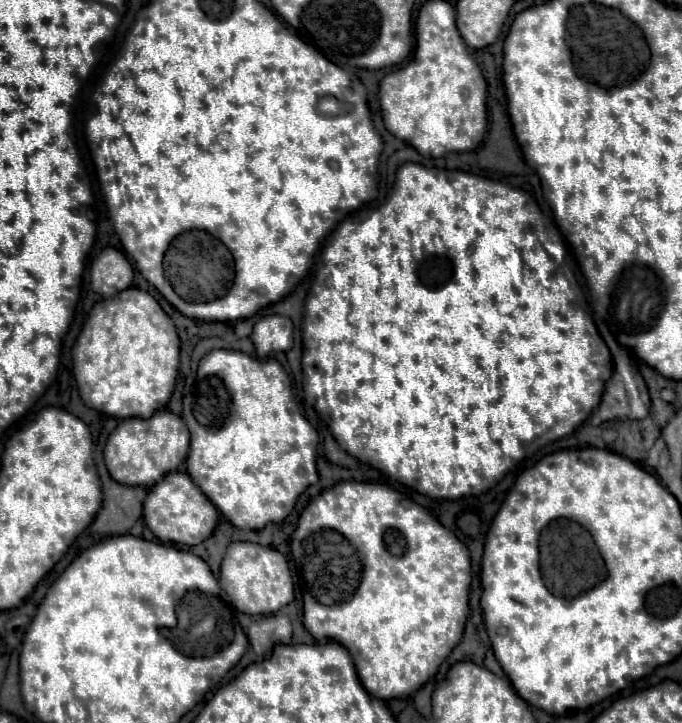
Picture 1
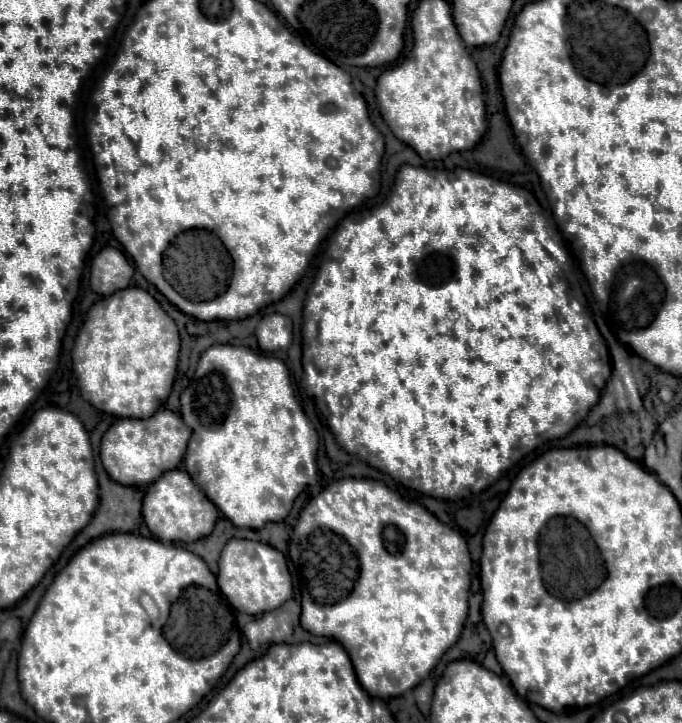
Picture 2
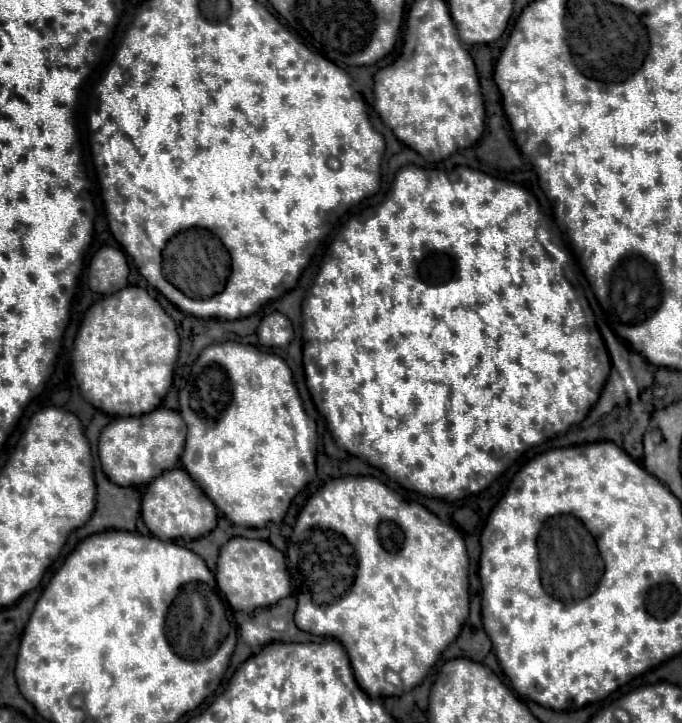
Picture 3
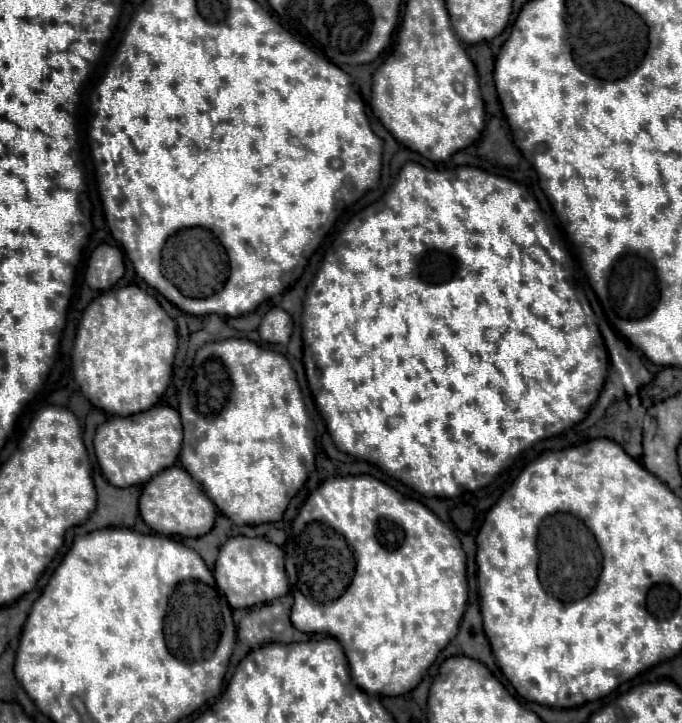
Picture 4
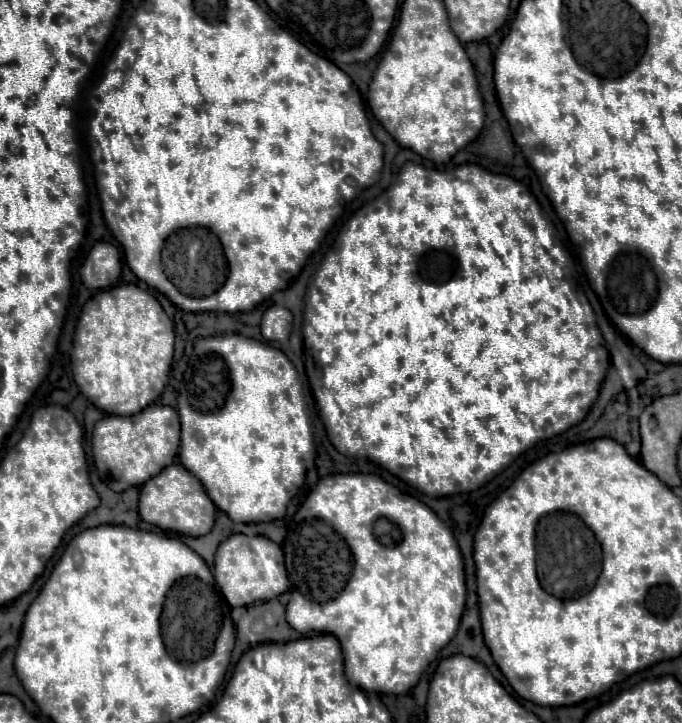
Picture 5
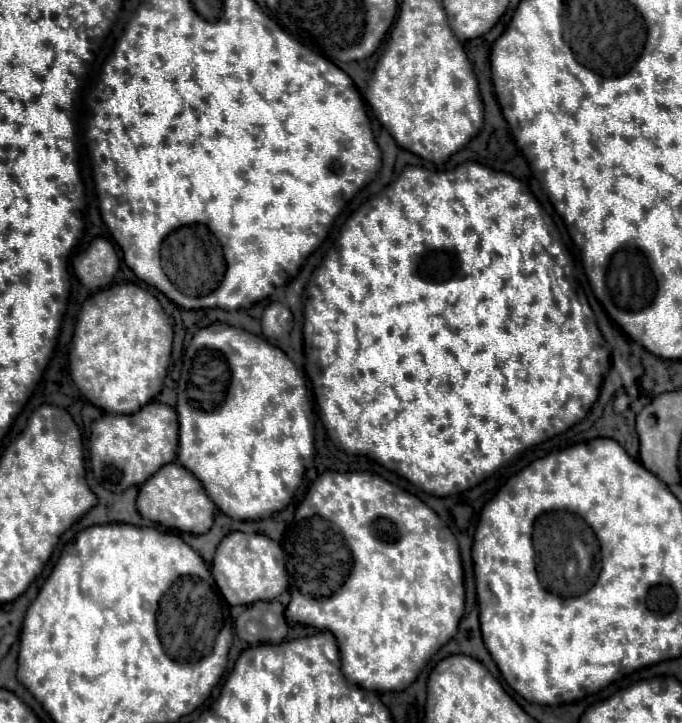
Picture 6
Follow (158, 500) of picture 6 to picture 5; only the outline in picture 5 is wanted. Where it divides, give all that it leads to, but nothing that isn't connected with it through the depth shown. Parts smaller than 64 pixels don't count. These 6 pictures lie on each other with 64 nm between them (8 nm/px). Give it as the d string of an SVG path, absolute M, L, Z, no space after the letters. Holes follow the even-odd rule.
M180 464L166 466L158 476L150 478L142 490L140 490L140 516L144 522L154 524L166 532L176 532L184 536L204 536L210 532L214 518L216 518L216 506L206 496L206 490L186 468Z

